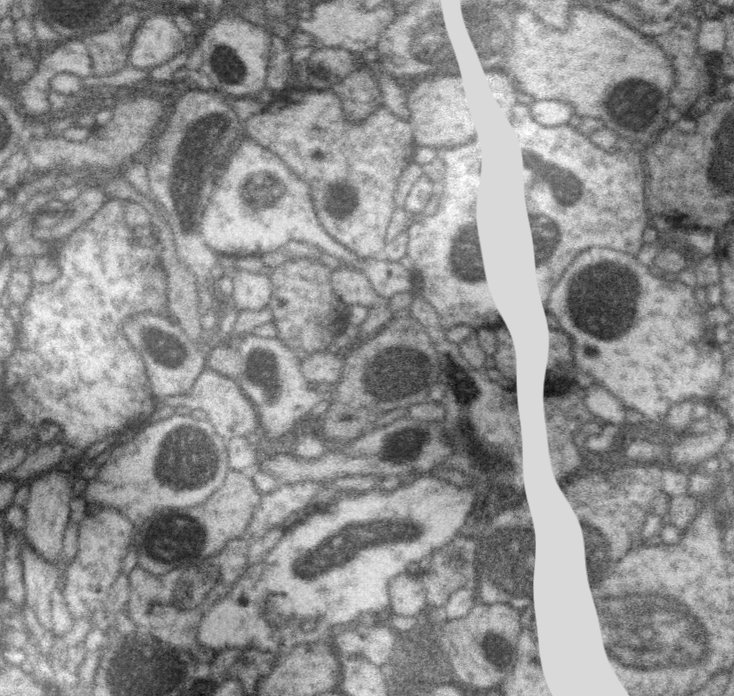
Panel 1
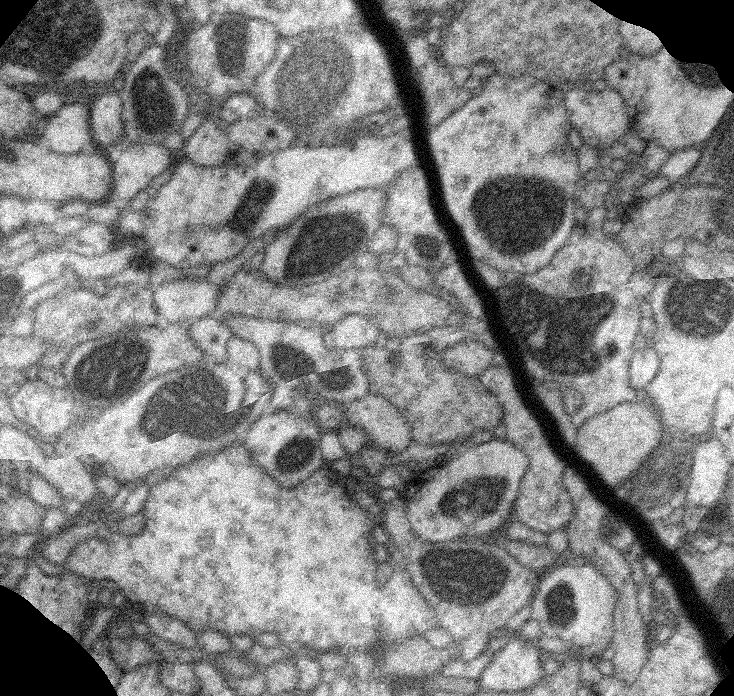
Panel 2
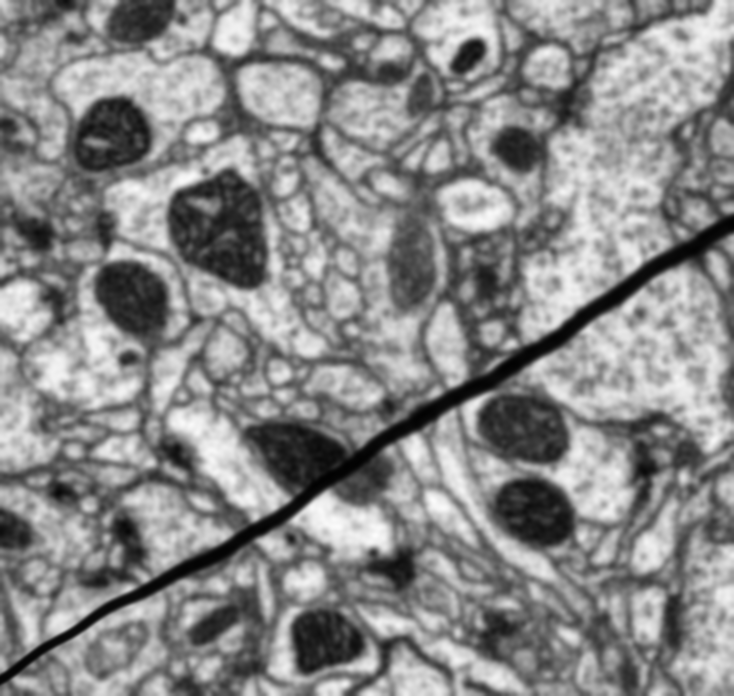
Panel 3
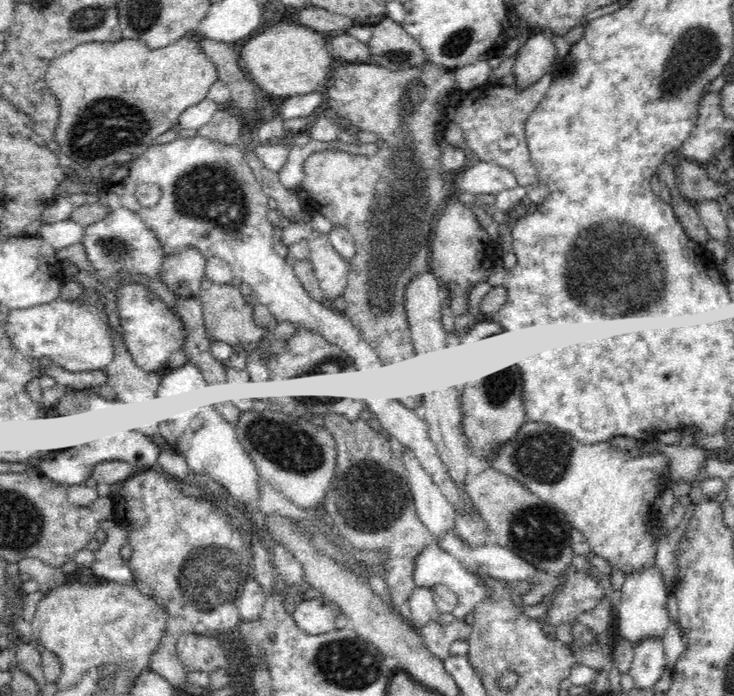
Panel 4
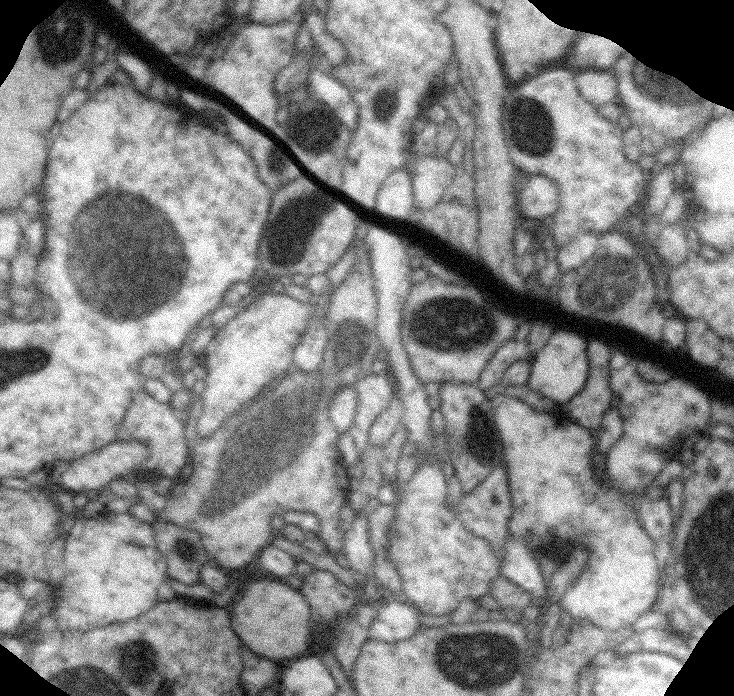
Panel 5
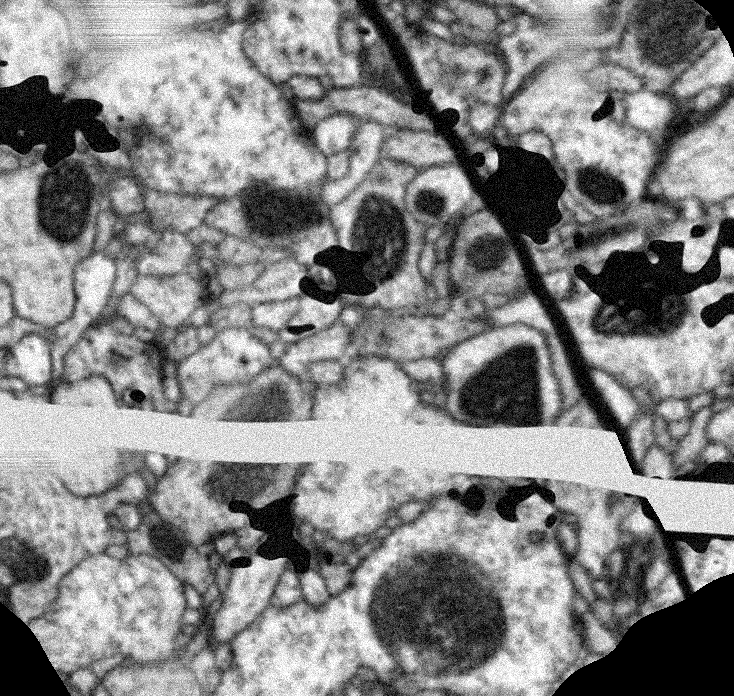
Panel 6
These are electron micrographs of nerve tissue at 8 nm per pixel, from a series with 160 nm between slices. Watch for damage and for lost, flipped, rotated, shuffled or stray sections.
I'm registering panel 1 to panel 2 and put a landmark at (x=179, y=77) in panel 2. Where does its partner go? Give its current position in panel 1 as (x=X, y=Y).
(x=446, y=663)

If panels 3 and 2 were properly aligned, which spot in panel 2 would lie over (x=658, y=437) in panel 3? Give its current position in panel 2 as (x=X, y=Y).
(x=122, y=508)

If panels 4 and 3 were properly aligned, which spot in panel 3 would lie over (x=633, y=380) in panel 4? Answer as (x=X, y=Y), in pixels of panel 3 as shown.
(x=625, y=356)

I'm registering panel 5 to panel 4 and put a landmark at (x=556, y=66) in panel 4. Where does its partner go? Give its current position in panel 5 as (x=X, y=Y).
(x=62, y=457)

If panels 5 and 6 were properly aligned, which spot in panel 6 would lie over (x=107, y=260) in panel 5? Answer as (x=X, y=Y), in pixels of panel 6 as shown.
(x=436, y=628)

